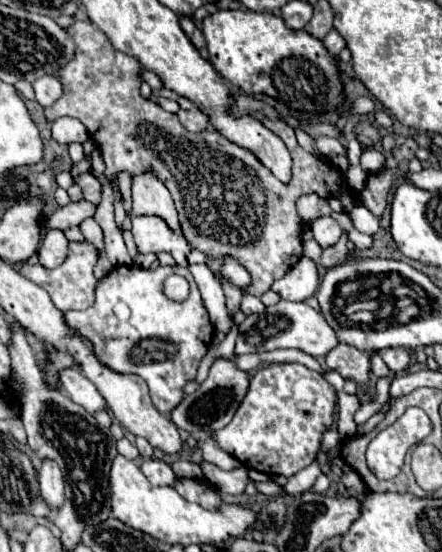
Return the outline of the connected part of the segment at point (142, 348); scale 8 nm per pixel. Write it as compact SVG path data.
M139 265L113 267L95 289L95 303L85 311L67 311L65 321L93 341L95 353L113 371L135 373L149 385L149 395L159 413L169 413L183 399L183 385L195 379L199 361L215 333L199 287L185 271L191 293L185 301L173 301L163 293L163 281L171 267L143 269Z

